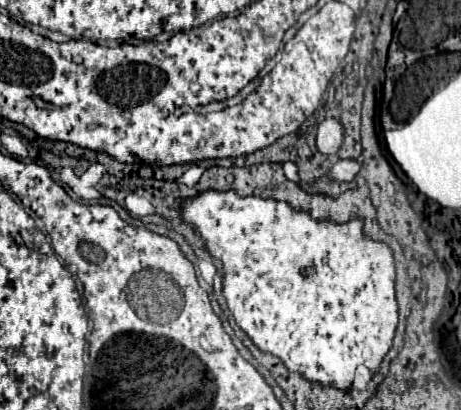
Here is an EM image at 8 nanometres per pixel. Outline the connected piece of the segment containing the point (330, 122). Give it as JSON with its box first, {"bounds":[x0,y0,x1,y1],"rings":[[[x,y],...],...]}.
{"bounds":[317,117,343,155],"rings":[[[327,117],[317,125],[317,149],[323,155],[335,155],[343,145],[343,127],[335,117]]]}

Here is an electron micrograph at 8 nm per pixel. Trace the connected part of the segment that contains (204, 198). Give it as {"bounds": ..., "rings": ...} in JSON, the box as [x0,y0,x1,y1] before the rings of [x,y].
{"bounds":[181,191,397,389],"rings":[[[205,191],[197,195],[195,199],[187,201],[181,209],[181,217],[185,223],[193,225],[201,239],[205,241],[207,251],[223,261],[223,295],[227,299],[227,305],[237,321],[237,325],[251,337],[251,341],[265,353],[271,353],[279,357],[291,371],[299,371],[309,381],[319,381],[325,385],[335,385],[339,389],[347,389],[353,381],[353,373],[357,365],[367,365],[371,373],[375,373],[385,357],[385,353],[391,349],[395,327],[397,327],[397,301],[395,301],[395,271],[393,271],[393,255],[391,249],[385,243],[377,243],[363,237],[361,221],[351,219],[349,223],[335,225],[329,221],[315,221],[303,211],[293,211],[287,203],[273,201],[273,199],[261,199],[261,197],[239,197],[233,191]]]}

